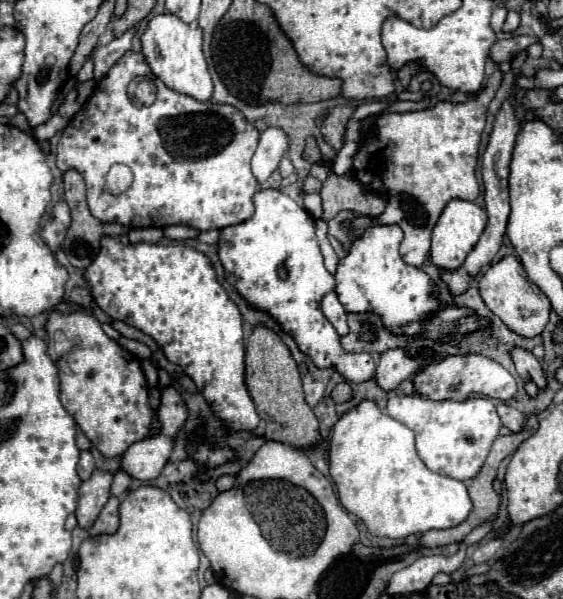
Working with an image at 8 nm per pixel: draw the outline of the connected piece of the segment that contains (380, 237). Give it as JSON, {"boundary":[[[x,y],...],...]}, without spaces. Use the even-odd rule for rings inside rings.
{"boundary":[[[380,225],[366,229],[366,233],[352,243],[350,253],[340,259],[336,271],[336,293],[346,311],[372,311],[382,317],[384,325],[392,333],[418,335],[424,331],[432,339],[442,339],[450,331],[458,331],[458,335],[468,335],[480,325],[488,325],[486,319],[476,319],[468,309],[446,307],[438,311],[438,303],[432,297],[434,287],[430,283],[430,277],[424,271],[410,267],[402,261],[398,253],[400,241],[402,229],[398,225]],[[428,315],[434,317],[428,319]],[[418,319],[420,325],[408,325]]]}

